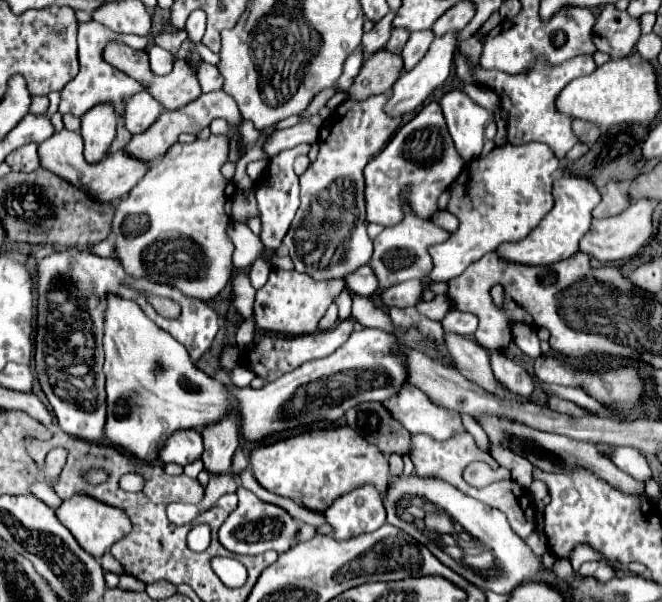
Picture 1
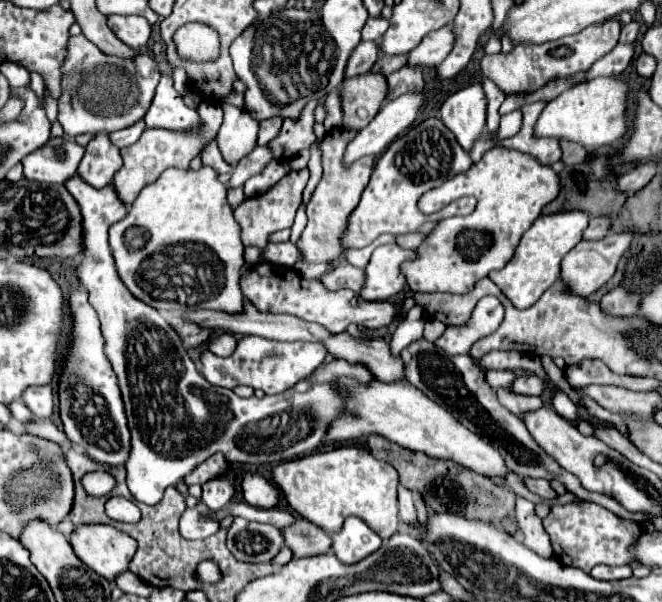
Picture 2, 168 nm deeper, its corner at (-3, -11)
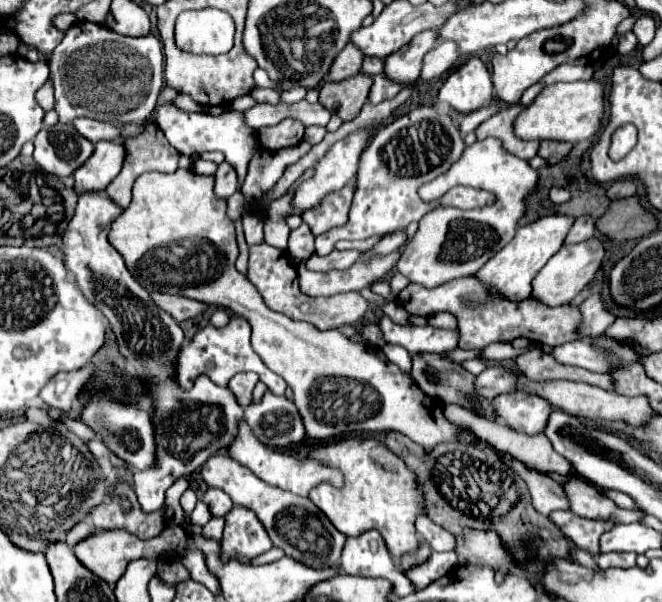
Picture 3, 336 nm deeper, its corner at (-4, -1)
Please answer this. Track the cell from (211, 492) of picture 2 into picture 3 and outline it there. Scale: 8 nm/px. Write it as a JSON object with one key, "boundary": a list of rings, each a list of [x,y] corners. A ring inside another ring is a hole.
{"boundary":[[[207,488],[203,494],[203,502],[209,506],[213,516],[225,516],[233,508],[231,498],[219,488]]]}

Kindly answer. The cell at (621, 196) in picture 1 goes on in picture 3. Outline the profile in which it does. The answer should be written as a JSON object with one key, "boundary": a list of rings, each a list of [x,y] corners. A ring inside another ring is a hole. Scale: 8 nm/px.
{"boundary":[[[581,216],[581,218],[575,220],[575,224],[573,224],[571,232],[567,234],[565,242],[567,242],[567,244],[585,242],[585,240],[589,240],[591,236],[595,236],[595,232],[597,232],[597,228],[595,228],[595,220],[593,220],[591,216]]]}

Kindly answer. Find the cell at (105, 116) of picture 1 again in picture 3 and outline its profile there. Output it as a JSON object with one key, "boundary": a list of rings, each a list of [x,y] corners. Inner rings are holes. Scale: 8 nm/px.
{"boundary":[[[109,140],[95,142],[95,154],[91,154],[91,158],[73,174],[77,194],[87,190],[105,190],[105,186],[109,186],[121,172],[123,160],[125,148],[121,144]]]}

